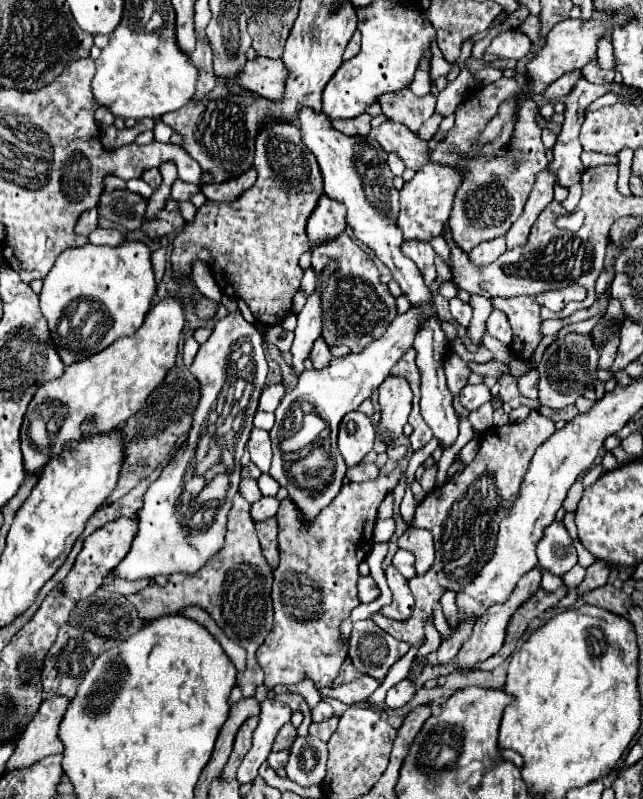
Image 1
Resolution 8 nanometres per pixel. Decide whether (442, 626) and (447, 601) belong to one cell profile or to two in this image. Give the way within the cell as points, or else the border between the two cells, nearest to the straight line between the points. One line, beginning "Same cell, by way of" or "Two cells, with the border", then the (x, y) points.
Two cells, with the border (440, 603), (443, 609), (444, 616), (447, 619), (450, 627), (453, 629)

